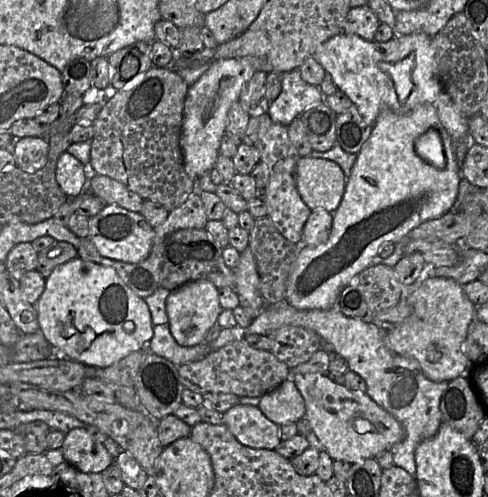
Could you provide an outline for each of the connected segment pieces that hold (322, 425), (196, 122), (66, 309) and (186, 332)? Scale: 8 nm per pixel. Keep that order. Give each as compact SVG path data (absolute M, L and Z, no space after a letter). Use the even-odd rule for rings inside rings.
M305 373L291 374L292 380L305 402L305 417L309 420L313 433L321 442L333 460L344 460L351 464L376 458L383 451L390 450L393 445L404 437L402 425L385 409L372 400L366 392L354 391L343 384L333 382L327 374Z
M257 57L230 58L212 61L210 67L189 88L184 102L184 114L180 136L184 166L192 179L215 167L220 154L220 143L226 132L227 115L232 104L239 100L241 91L257 72L251 62Z
M80 257L53 270L35 306L39 329L50 345L56 348L55 356L51 358L69 358L91 368L106 368L132 352L145 349L153 336L154 325L145 300L122 281L114 268Z
M205 279L185 283L171 291L166 299L170 332L176 342L185 347L192 347L203 342L210 328L217 322L222 309L217 286Z

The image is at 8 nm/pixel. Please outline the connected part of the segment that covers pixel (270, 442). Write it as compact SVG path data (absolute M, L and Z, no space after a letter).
M239 403L223 414L224 424L245 446L275 450L281 442L280 426L268 419L258 406Z

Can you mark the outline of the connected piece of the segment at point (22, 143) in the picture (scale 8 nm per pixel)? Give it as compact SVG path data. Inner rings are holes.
M28 136L15 139L11 146L16 166L27 173L34 173L46 164L48 150L48 141L42 137Z

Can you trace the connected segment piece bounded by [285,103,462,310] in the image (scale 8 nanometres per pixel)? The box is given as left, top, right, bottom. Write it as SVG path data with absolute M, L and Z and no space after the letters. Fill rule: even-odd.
M428 103L420 104L416 106L412 111L406 114L395 113L389 109L384 109L383 111L381 111L376 121L374 122L372 132L369 138L367 139L367 141L364 143L363 147L357 154L357 158L351 170L351 174L346 180L346 187L345 187L343 197L341 199L341 202L338 208L333 213L332 229L328 240L316 246L300 246L300 251L294 263L294 268L290 273L287 281L285 300L291 306L293 306L298 310L330 309L334 305L334 303L338 300L341 291L346 286L348 286L351 281L355 280L359 273L361 273L363 270L368 268L370 265L378 263L379 257L377 255L378 255L379 248L382 245L385 245L386 243L397 243L403 240L404 238L406 238L412 229L418 227L422 223L429 220L440 218L447 212L451 211L457 198L459 183L461 179L462 179L462 175L461 175L460 163L456 155L455 142L448 134L448 132L445 130L444 126L442 125L434 106ZM430 129L436 130L441 136L442 143L443 143L443 151L444 151L445 160L446 160L444 168L437 168L433 166L432 164L430 164L429 162L421 158L416 153L416 150L415 150L416 141L421 135L423 135L425 132L427 132Z

